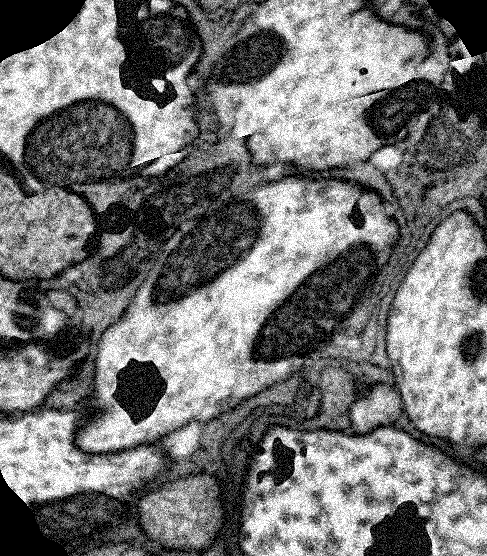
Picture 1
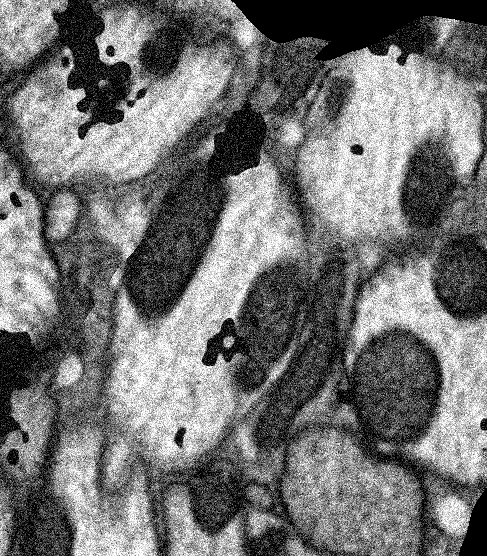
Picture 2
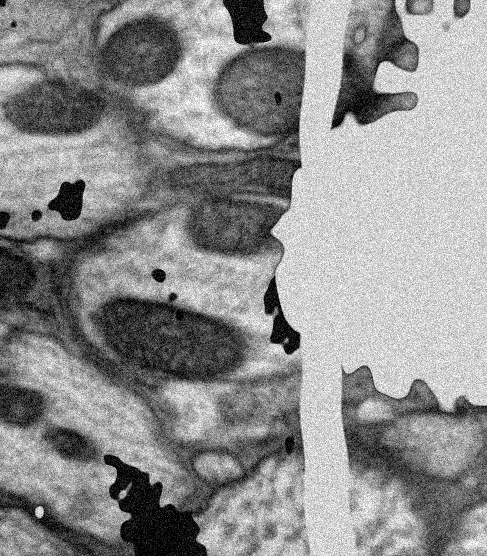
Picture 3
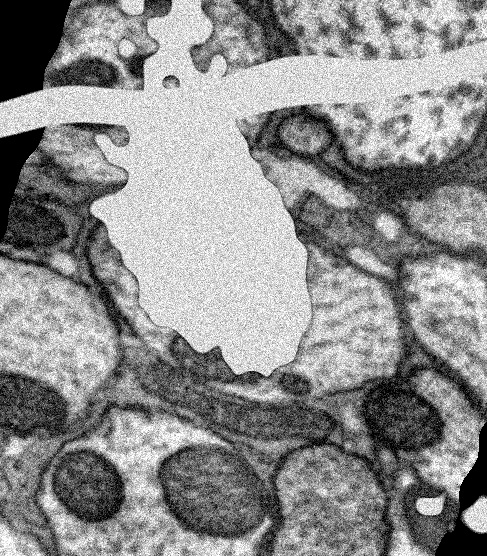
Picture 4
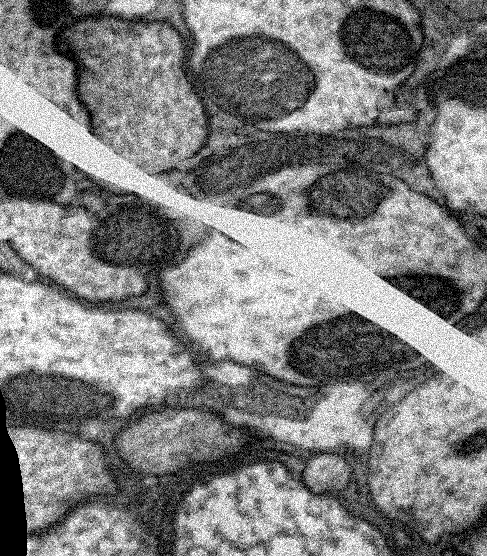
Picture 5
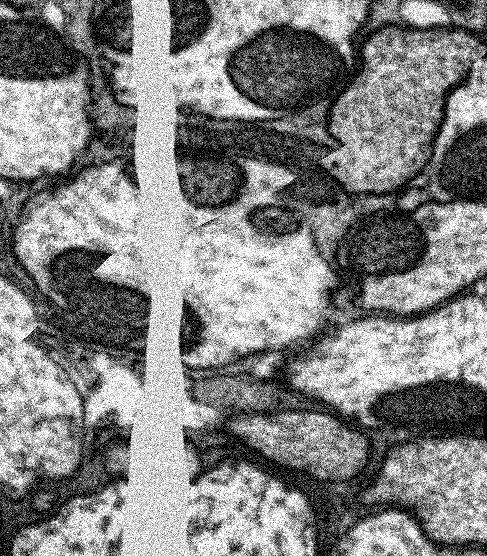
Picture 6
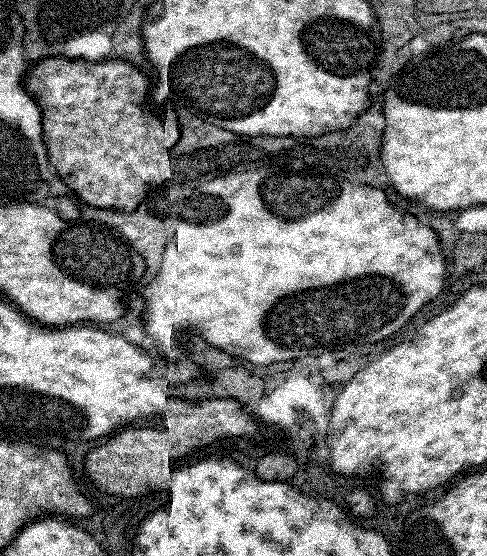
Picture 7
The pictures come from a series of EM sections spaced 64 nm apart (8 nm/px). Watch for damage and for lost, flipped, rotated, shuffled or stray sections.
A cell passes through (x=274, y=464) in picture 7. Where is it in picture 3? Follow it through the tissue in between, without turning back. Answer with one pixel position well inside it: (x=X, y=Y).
(x=215, y=469)

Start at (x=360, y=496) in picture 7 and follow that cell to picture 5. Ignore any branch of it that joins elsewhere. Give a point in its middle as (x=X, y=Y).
(x=402, y=541)

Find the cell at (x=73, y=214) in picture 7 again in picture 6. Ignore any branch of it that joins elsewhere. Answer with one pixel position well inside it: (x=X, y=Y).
(x=408, y=202)

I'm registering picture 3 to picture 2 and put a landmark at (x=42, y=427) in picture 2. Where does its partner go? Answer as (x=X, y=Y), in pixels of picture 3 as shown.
(x=439, y=422)

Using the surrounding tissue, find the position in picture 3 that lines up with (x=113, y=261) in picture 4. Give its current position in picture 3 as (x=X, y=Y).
(x=84, y=272)

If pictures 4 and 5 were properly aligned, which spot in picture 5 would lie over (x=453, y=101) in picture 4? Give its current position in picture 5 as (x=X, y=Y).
(x=202, y=541)

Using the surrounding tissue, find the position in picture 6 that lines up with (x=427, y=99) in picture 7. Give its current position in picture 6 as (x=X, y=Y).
(x=36, y=70)

